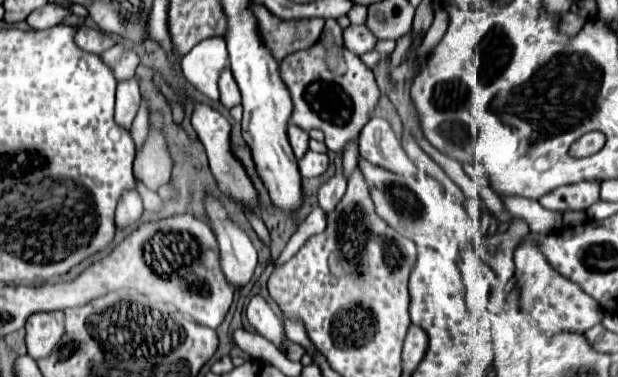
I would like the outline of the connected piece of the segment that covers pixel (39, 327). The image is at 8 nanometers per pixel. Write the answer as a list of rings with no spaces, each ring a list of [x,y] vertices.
[[[38,312],[26,322],[28,356],[42,360],[50,356],[50,350],[60,342],[64,334],[64,312]]]

